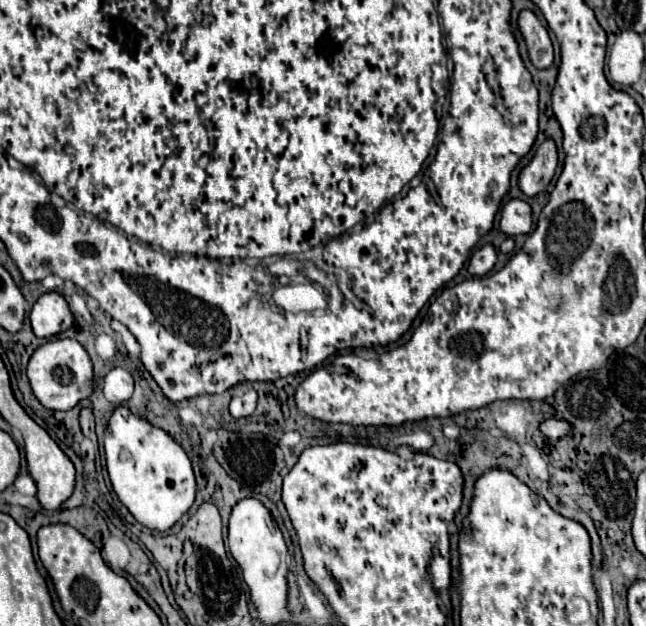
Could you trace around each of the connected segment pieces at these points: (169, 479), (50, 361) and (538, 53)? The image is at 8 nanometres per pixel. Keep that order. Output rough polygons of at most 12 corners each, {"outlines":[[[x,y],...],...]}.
{"outlines":[[[118,406],[104,434],[118,500],[170,530],[194,504],[186,452]],[[74,338],[42,344],[26,368],[48,410],[92,394],[92,362]],[[530,10],[518,26],[536,68],[554,64],[548,30]]]}

